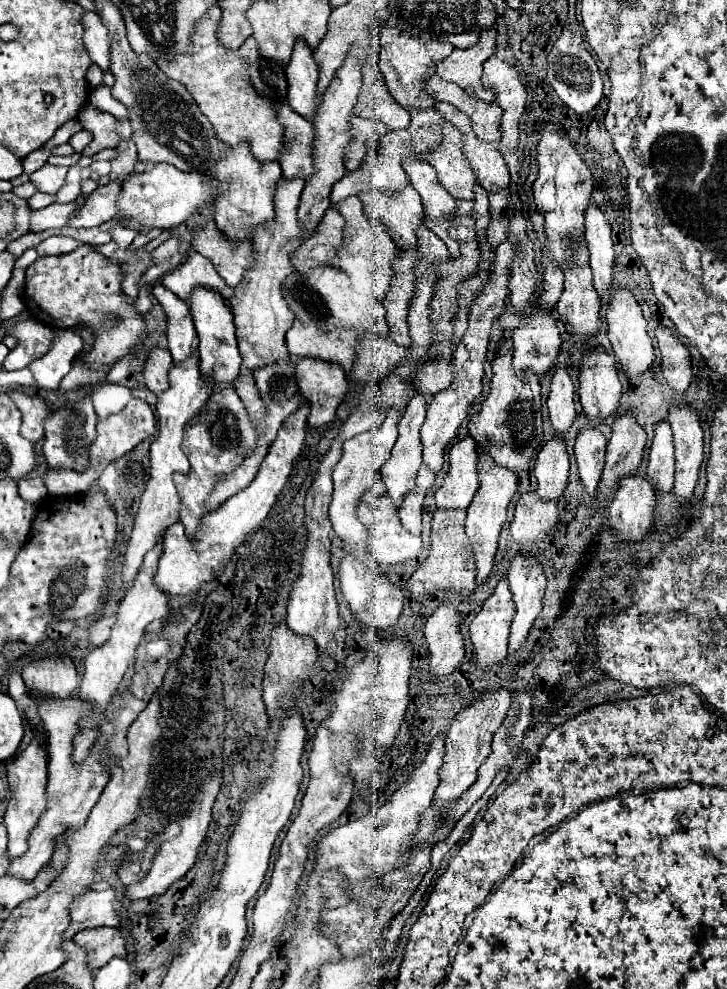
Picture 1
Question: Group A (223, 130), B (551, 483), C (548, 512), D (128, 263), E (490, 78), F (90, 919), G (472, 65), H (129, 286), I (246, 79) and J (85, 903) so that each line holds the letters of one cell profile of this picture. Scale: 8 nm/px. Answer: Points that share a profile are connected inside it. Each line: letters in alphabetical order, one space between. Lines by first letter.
A I
B
C
D H
E
F J
G

